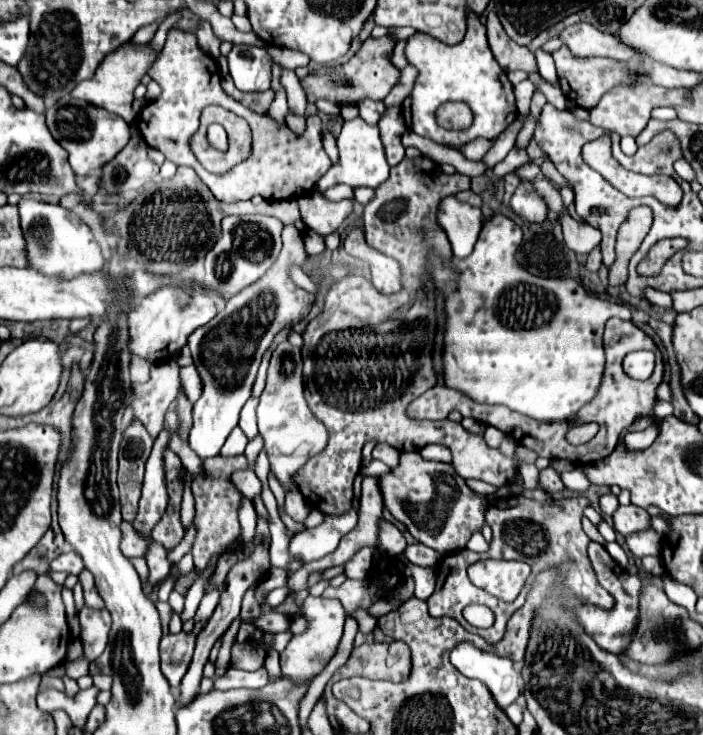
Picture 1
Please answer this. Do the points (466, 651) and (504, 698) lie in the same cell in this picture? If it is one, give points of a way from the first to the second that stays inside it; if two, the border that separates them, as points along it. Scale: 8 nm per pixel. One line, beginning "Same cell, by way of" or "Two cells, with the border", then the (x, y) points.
Same cell, by way of (489, 674)

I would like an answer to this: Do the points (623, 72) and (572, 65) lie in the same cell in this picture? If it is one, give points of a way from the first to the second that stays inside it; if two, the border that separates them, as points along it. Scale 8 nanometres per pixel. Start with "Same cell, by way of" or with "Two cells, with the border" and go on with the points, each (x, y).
Same cell, by way of (597, 64)

